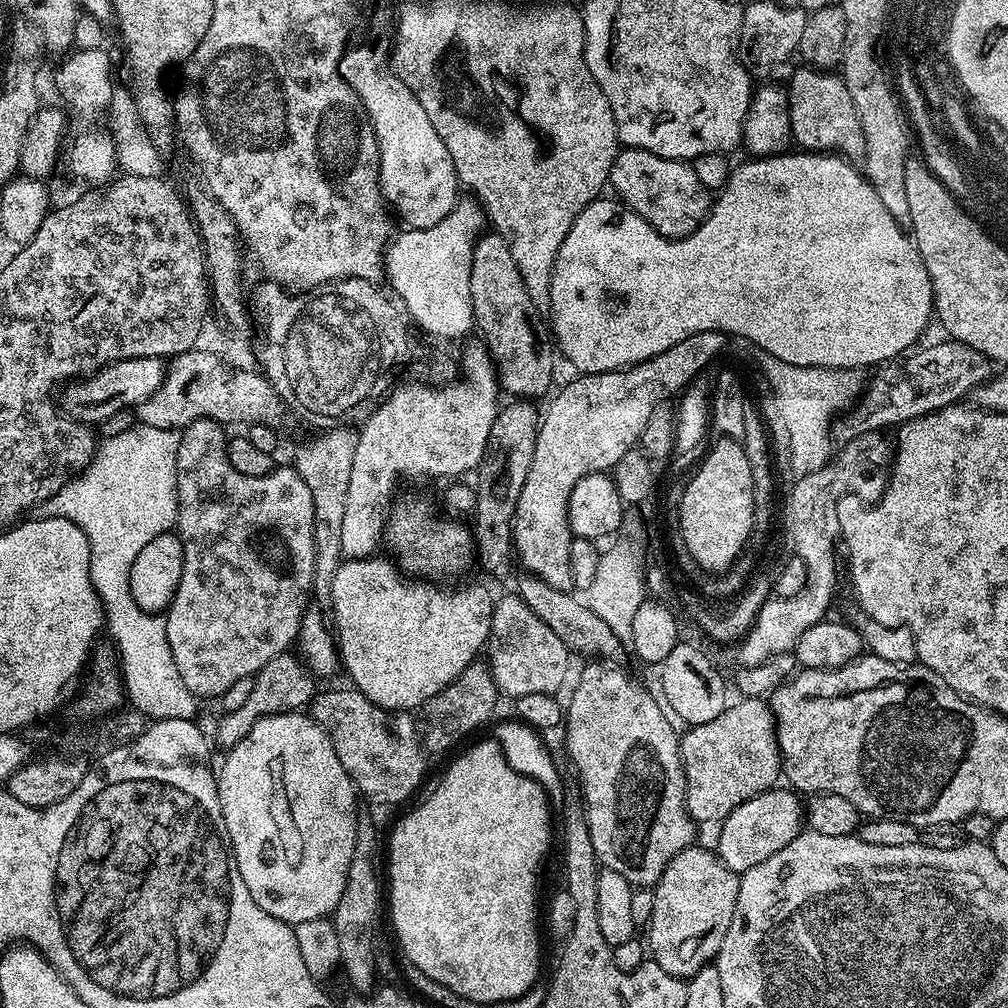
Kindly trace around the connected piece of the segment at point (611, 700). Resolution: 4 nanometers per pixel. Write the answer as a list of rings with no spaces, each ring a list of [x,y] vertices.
[[[588,662],[584,669],[580,672],[580,677],[576,680],[576,689],[572,692],[572,697],[569,698],[568,704],[566,700],[566,723],[563,725],[562,733],[564,732],[564,748],[568,751],[568,756],[572,759],[572,764],[576,767],[576,776],[580,779],[580,785],[578,785],[579,791],[582,793],[582,803],[584,805],[584,821],[588,823],[588,830],[590,832],[590,842],[594,844],[594,854],[596,855],[597,861],[603,867],[609,868],[610,870],[618,870],[618,874],[622,874],[622,878],[626,878],[633,884],[633,886],[639,886],[642,888],[652,888],[664,877],[664,871],[666,866],[674,858],[674,854],[681,852],[683,848],[689,847],[693,843],[692,835],[695,834],[697,825],[694,823],[691,816],[688,814],[688,807],[684,805],[684,767],[682,766],[682,758],[680,757],[680,736],[670,726],[670,722],[666,722],[666,717],[663,716],[662,710],[658,706],[658,702],[654,702],[654,698],[649,694],[647,688],[644,687],[643,683],[631,680],[622,669],[616,668],[620,666],[613,666],[608,662]]]

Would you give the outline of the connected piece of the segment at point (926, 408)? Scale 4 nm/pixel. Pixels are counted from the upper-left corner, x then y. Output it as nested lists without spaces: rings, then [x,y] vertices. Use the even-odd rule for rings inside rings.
[[[944,338],[941,344],[932,344],[921,352],[915,352],[877,367],[871,373],[872,380],[870,376],[860,399],[830,429],[831,439],[837,445],[844,445],[871,432],[883,433],[884,428],[891,429],[940,408],[948,408],[963,401],[994,375],[993,361],[978,350],[951,338]]]

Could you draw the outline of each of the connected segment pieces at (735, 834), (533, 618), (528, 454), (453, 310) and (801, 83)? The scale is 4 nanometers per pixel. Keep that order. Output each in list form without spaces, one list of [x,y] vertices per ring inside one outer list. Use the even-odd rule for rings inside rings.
[[[777,786],[742,802],[724,817],[719,825],[720,837],[716,840],[714,851],[730,871],[743,874],[766,862],[766,858],[778,854],[782,846],[790,846],[790,842],[794,842],[794,838],[800,835],[806,824],[801,797],[795,791],[783,787]]]
[[[509,594],[495,601],[492,609],[492,632],[486,645],[486,663],[492,671],[493,682],[499,691],[515,698],[522,694],[556,694],[568,676],[568,647],[522,602],[522,598]]]
[[[516,398],[499,409],[486,442],[484,457],[478,467],[480,481],[475,481],[476,506],[474,517],[476,525],[470,531],[474,537],[474,556],[488,572],[504,572],[514,564],[514,545],[512,543],[512,516],[516,513],[518,494],[530,474],[530,462],[534,458],[536,429],[540,427],[541,413],[531,399]]]
[[[457,199],[454,210],[438,226],[404,230],[386,249],[384,271],[386,280],[404,299],[402,308],[424,332],[456,340],[473,331],[472,303],[470,302],[470,262],[476,237],[486,228],[484,209],[475,199]]]
[[[800,66],[792,81],[786,84],[786,91],[792,138],[803,151],[835,154],[849,162],[863,161],[866,134],[862,130],[862,122],[858,122],[854,98],[850,98],[850,90],[846,90],[839,75],[811,66]]]

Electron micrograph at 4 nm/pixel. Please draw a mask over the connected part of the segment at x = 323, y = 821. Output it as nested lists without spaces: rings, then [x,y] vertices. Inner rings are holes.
[[[303,711],[280,712],[276,716],[263,716],[250,730],[250,734],[246,734],[246,738],[242,738],[242,742],[227,749],[225,756],[228,757],[225,758],[224,765],[218,768],[216,789],[222,806],[222,818],[226,822],[230,851],[236,860],[238,874],[242,874],[242,882],[246,882],[246,890],[250,890],[250,898],[254,898],[254,902],[258,906],[262,906],[262,910],[266,910],[266,914],[293,926],[302,922],[331,917],[342,898],[342,890],[346,890],[350,862],[356,854],[356,829],[358,827],[356,785],[346,774],[342,762],[338,762],[338,754],[332,745],[331,736],[322,730],[322,726],[316,723],[311,715],[305,714]]]

